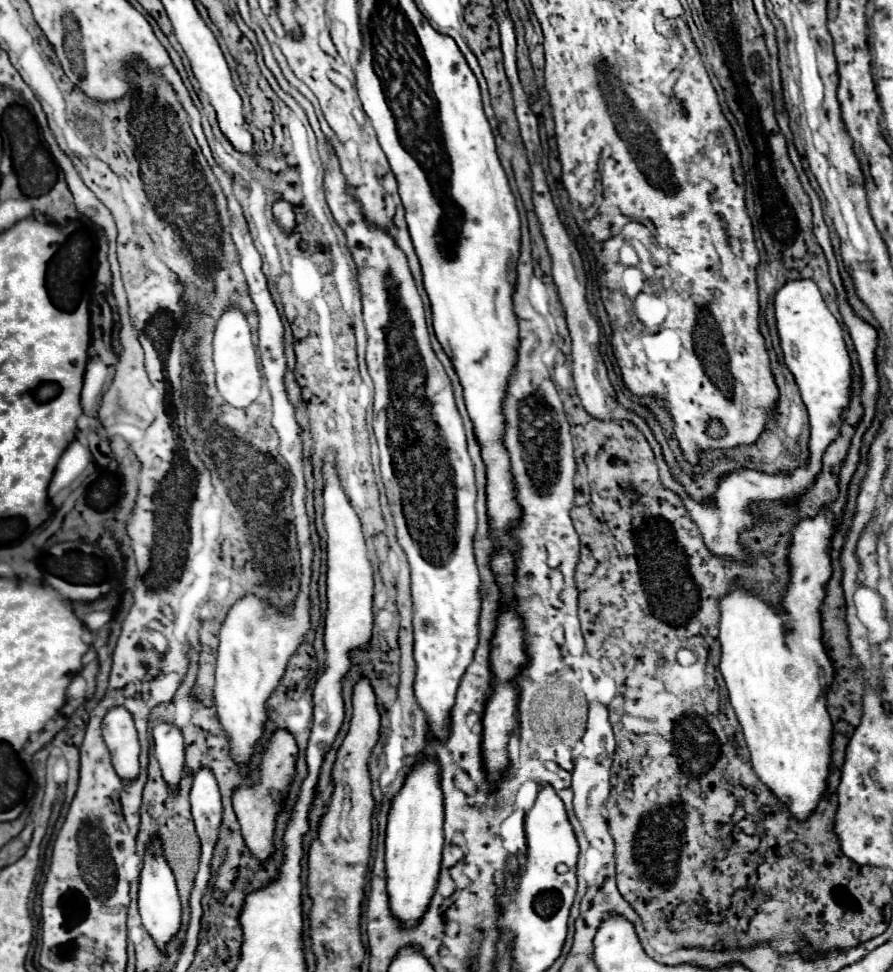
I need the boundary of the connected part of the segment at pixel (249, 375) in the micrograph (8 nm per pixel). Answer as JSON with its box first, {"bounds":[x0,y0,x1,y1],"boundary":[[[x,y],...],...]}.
{"bounds":[214,307,258,407],"boundary":[[[228,307],[218,319],[214,333],[214,365],[216,365],[216,385],[226,403],[234,407],[248,407],[258,395],[258,357],[252,343],[250,325],[240,309]]]}

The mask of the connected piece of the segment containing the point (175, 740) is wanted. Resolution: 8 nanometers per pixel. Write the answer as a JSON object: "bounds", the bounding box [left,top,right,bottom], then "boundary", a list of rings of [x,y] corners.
{"bounds":[154,723,184,793],"boundary":[[[160,723],[154,729],[154,743],[156,743],[156,759],[160,763],[162,779],[172,793],[180,789],[180,777],[184,773],[184,741],[182,733],[176,725]]]}

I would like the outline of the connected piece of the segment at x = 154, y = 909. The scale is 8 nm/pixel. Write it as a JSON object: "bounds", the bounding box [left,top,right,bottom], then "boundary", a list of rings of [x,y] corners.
{"bounds":[138,843,182,953],"boundary":[[[160,843],[148,845],[144,867],[140,873],[138,907],[140,907],[140,915],[142,915],[142,923],[144,923],[146,931],[154,939],[160,953],[166,953],[168,943],[178,935],[178,931],[182,927],[182,905],[180,905],[180,895],[178,895],[178,889],[176,889],[176,883],[172,877],[172,869],[168,867],[168,863],[166,863],[164,855],[158,851],[158,847],[160,847]]]}

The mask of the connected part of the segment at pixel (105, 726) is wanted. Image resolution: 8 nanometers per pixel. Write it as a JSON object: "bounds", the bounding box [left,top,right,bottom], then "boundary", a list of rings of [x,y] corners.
{"bounds":[102,707,140,781],"boundary":[[[124,707],[110,709],[102,721],[102,735],[118,777],[134,781],[140,775],[140,745],[132,715]]]}

